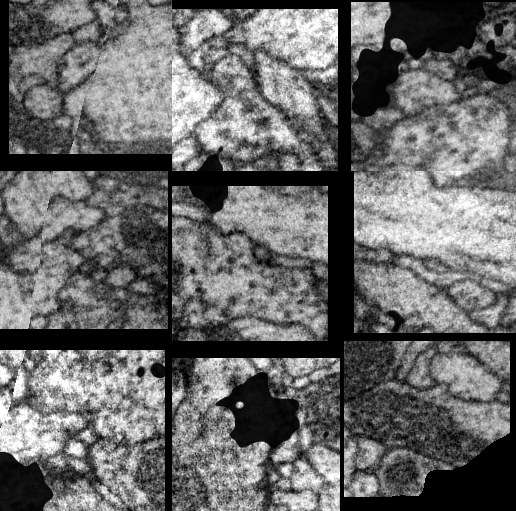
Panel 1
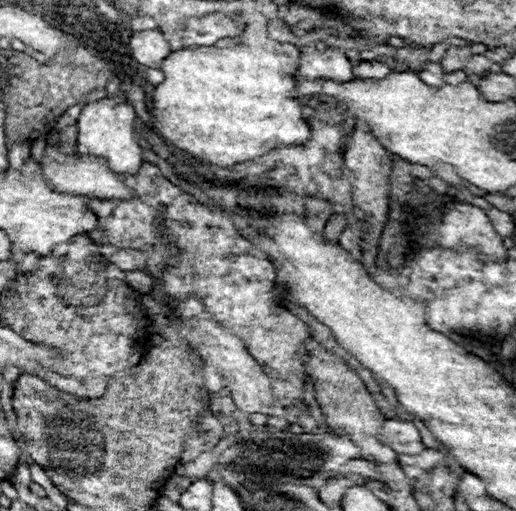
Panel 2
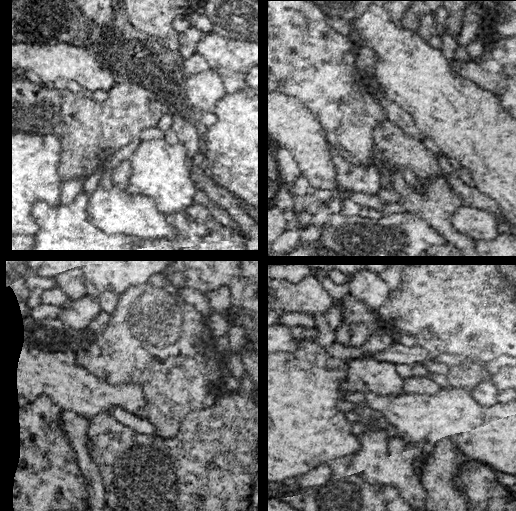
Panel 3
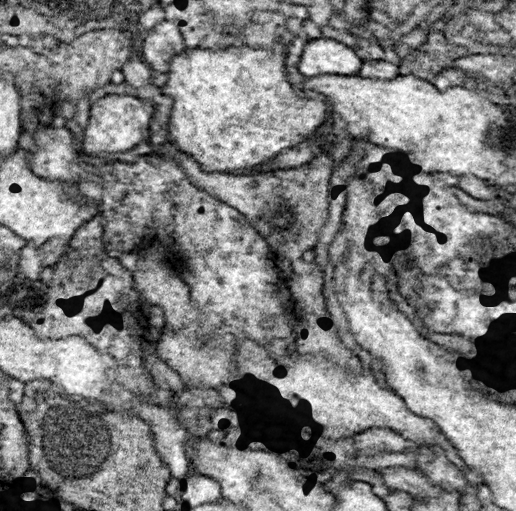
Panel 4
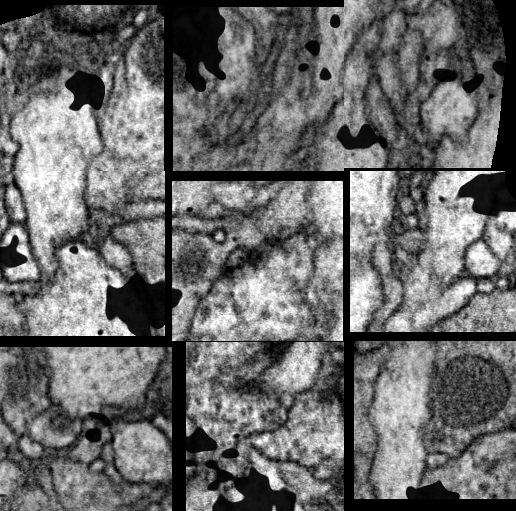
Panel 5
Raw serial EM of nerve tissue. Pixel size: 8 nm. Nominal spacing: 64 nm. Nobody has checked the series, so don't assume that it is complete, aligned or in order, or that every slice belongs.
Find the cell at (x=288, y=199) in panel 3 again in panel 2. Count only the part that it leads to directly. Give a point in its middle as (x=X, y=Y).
(x=210, y=423)

